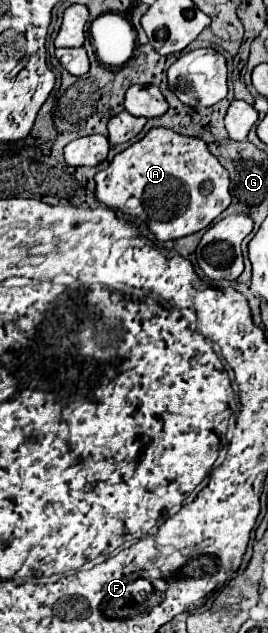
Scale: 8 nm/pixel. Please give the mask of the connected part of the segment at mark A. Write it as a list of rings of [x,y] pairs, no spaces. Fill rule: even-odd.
[[[163,127],[151,129],[141,141],[133,143],[131,147],[115,155],[111,165],[95,175],[95,181],[97,181],[97,199],[101,203],[147,223],[147,227],[157,237],[157,241],[181,239],[185,235],[191,235],[209,227],[231,203],[229,173],[217,161],[217,157],[209,153],[203,139],[185,137]]]

